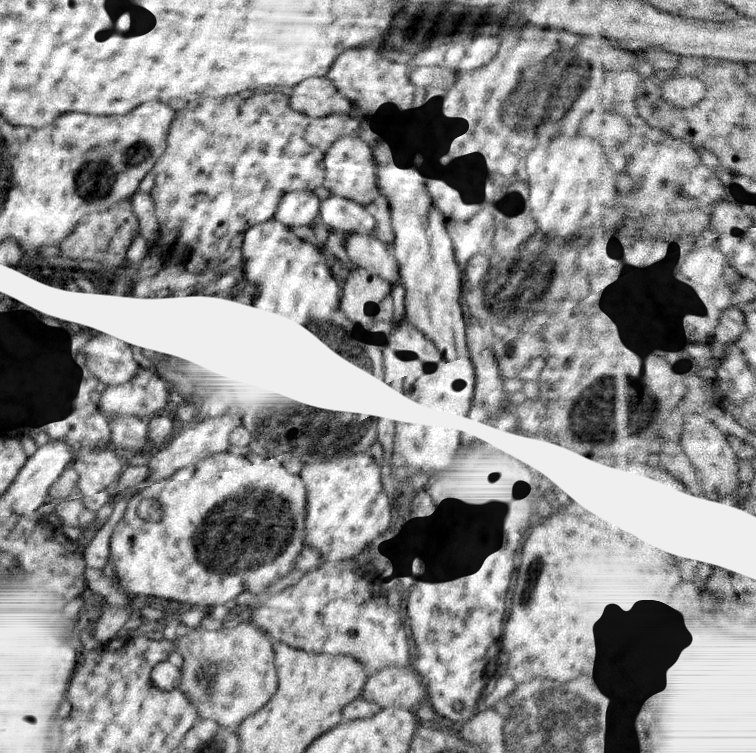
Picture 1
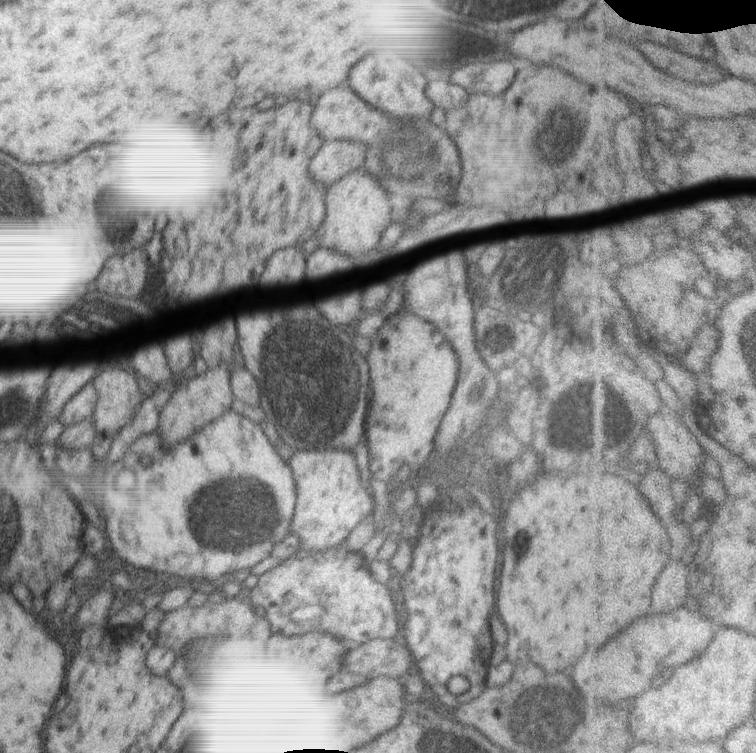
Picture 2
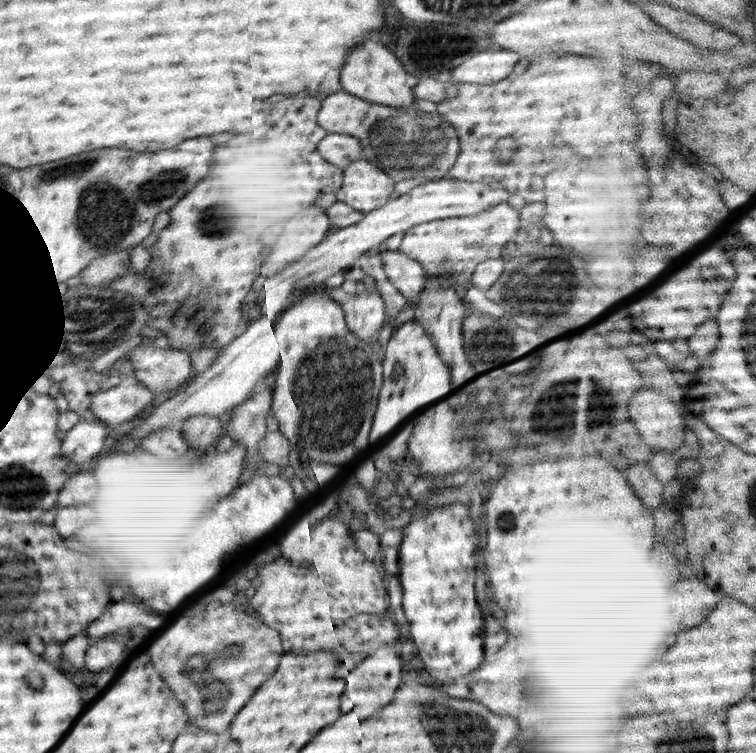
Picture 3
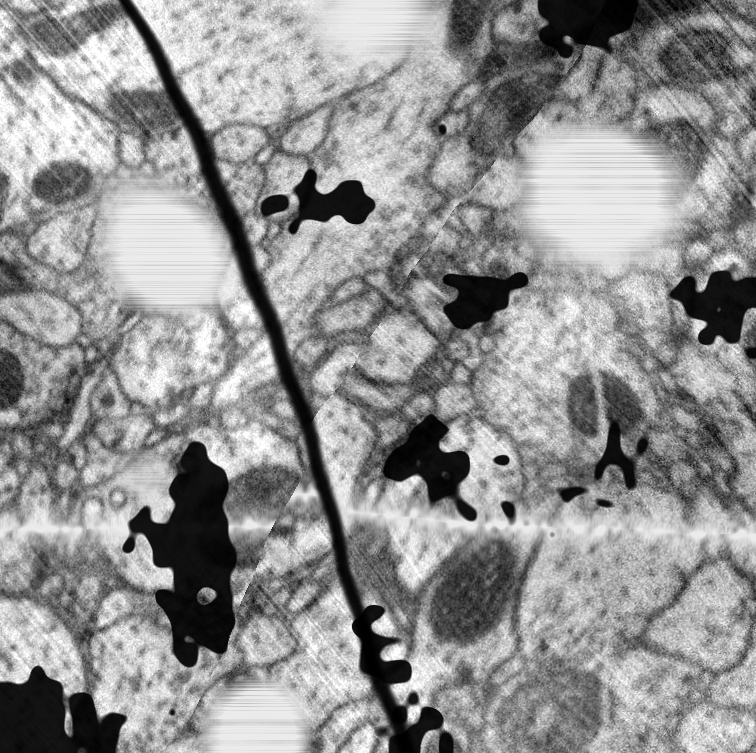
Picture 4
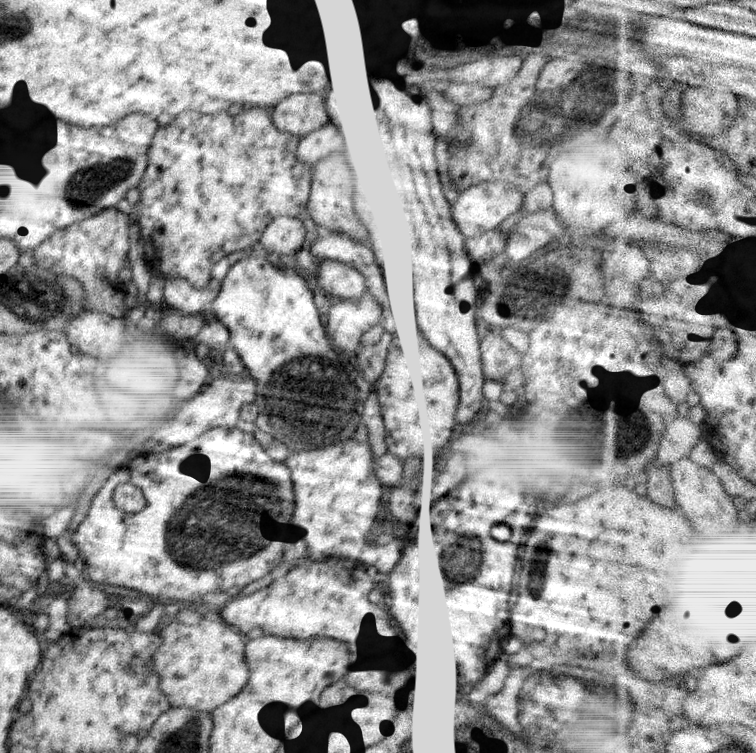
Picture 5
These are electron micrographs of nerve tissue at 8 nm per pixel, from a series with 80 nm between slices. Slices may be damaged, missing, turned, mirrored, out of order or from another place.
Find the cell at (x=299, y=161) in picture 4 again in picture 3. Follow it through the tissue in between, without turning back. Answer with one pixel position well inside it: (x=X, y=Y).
(x=365, y=187)

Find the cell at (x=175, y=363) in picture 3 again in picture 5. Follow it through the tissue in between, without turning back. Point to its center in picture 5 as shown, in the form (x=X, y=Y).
(x=96, y=334)

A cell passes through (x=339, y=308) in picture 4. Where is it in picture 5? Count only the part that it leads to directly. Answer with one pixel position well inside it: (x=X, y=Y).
(x=350, y=318)

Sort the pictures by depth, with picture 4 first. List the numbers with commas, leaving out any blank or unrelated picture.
4, 5, 1, 2, 3

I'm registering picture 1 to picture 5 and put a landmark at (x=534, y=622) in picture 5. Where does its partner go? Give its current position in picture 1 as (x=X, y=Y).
(x=522, y=643)

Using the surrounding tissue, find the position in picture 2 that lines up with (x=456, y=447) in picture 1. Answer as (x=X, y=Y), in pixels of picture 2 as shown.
(x=439, y=425)

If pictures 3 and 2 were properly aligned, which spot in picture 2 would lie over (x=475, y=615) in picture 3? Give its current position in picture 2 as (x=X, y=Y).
(x=482, y=643)

